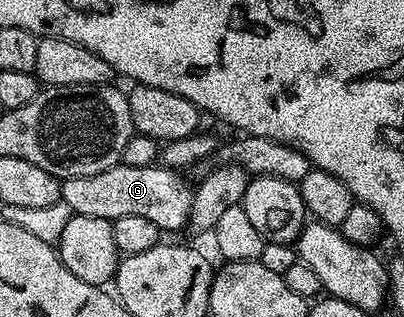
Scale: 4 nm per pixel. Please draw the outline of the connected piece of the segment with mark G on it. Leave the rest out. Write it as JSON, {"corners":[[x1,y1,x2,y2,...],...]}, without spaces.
{"corners":[[118,164,90,178,62,181,61,201,68,204,74,214,110,220,119,216,144,216,163,232,181,230,189,226,195,191,185,177,184,173,160,164,145,167]]}

